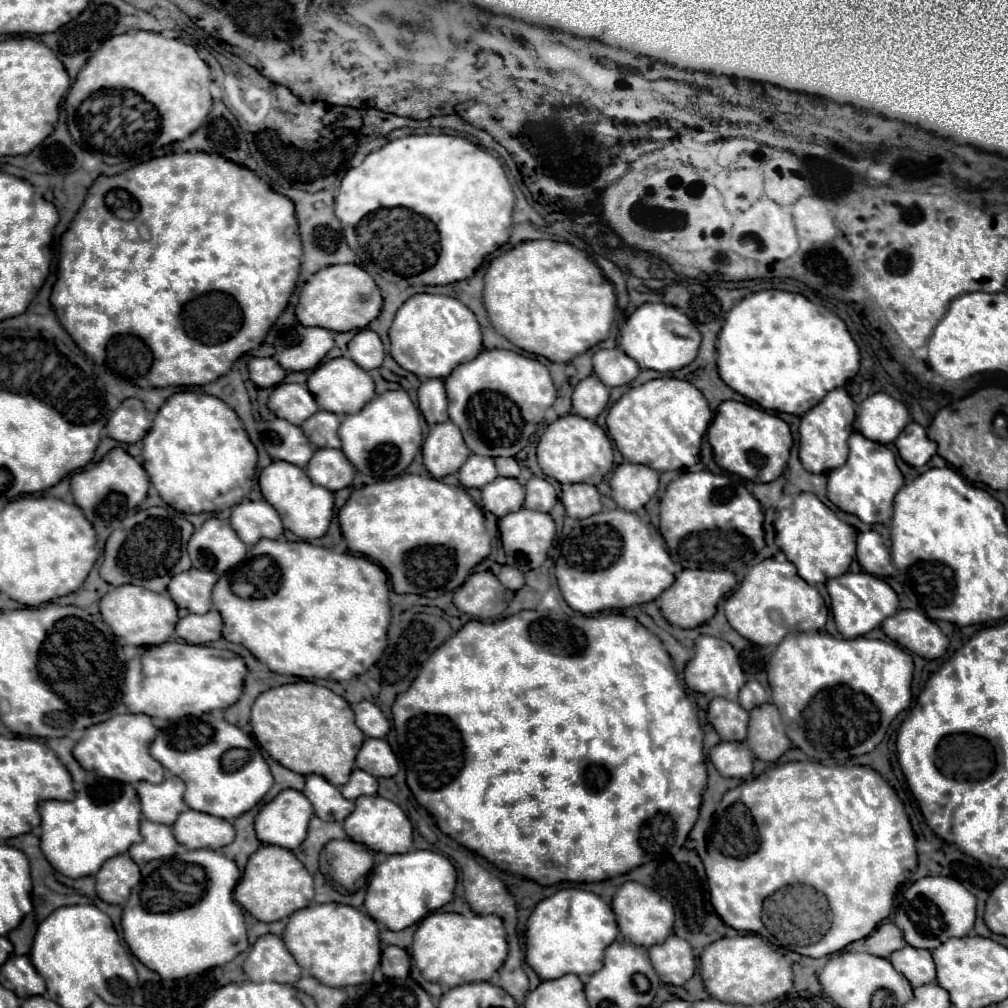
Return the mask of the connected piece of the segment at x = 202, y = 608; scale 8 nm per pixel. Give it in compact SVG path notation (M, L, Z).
M191 568L173 576L167 592L179 608L187 608L193 614L205 614L211 608L211 590L215 582L217 576L213 572Z

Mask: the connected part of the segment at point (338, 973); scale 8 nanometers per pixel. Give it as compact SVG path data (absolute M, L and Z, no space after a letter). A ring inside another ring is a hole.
M313 904L301 912L293 912L283 932L283 940L297 964L325 986L343 988L363 984L365 980L371 980L381 960L379 928L375 920L347 904Z

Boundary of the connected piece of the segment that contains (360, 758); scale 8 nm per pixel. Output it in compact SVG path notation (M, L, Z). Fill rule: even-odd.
M365 738L357 754L355 766L377 778L389 778L399 772L399 762L383 738Z

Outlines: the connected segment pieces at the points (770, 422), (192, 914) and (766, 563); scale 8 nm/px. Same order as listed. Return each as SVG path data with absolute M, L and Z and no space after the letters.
M723 402L707 430L709 444L713 448L715 462L745 480L751 482L773 482L781 476L787 466L789 452L793 446L793 436L789 424L775 414L769 414L761 408L753 408L745 402Z
M185 850L177 852L177 860L187 862L187 864L197 864L205 870L207 874L207 890L197 902L185 902L185 898L177 898L171 894L163 894L161 890L147 890L147 878L143 884L137 884L127 900L127 906L123 910L123 936L125 942L129 944L131 952L137 956L141 964L145 964L149 970L157 972L165 980L175 980L175 978L185 978L191 974L205 972L215 966L223 966L231 962L239 952L245 952L249 948L247 944L247 932L245 932L245 918L239 908L239 904L233 900L233 888L239 880L239 868L233 860L225 858L221 852L215 850Z
M767 558L755 564L743 578L739 590L725 600L725 616L735 632L759 646L777 646L791 632L817 632L825 626L829 610L817 592L809 586L791 562Z

